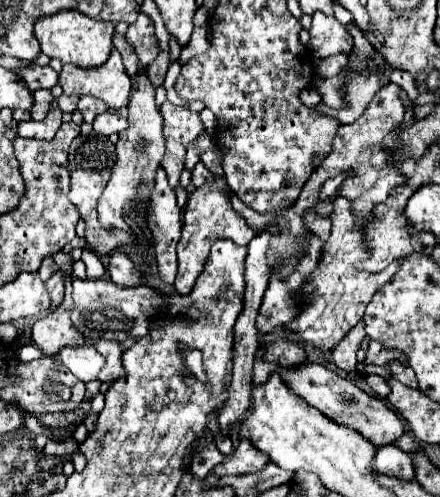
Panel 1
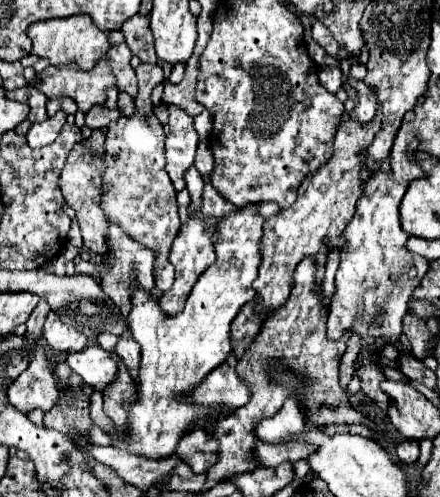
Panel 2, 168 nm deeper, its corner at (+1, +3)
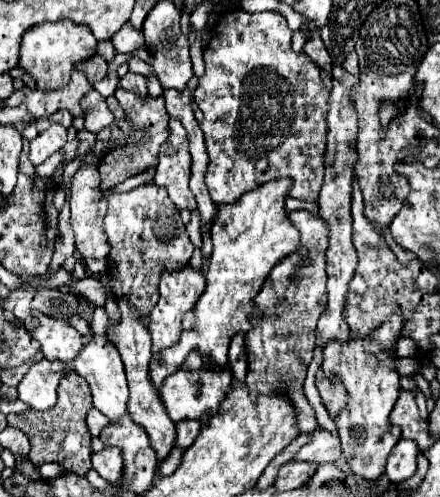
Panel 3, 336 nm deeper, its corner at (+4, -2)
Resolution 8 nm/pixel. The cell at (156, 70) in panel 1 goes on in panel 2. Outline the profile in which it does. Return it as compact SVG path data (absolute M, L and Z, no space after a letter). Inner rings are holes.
M140 64L136 68L138 78L138 96L136 96L136 114L108 126L106 134L106 172L104 172L104 194L102 210L108 218L114 218L124 230L138 238L144 246L150 246L156 254L154 278L156 286L166 292L174 284L174 266L168 260L172 240L180 230L176 190L164 170L164 128L154 116L154 106L150 102L150 92L154 86L164 82L164 72L158 64Z

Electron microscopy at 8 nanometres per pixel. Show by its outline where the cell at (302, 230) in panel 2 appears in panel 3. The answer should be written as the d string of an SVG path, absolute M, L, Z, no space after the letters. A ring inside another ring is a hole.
M293 211L291 223L301 231L301 243L309 249L311 265L301 267L295 279L289 279L293 269L299 265L299 255L289 255L289 259L283 259L275 265L261 293L257 295L257 305L263 311L263 317L251 319L256 328L251 329L245 339L249 351L249 371L245 383L249 387L251 399L257 399L259 393L275 395L275 391L291 399L299 423L299 435L305 435L319 425L315 419L315 411L305 397L303 386L307 365L311 363L315 349L315 325L327 307L325 251L329 227L319 215L311 215L309 211Z

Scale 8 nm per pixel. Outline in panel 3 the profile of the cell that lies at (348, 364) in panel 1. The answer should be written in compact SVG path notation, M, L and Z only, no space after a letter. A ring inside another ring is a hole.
M319 379L317 381L317 389L321 395L321 401L329 413L329 417L337 417L343 403L347 403L347 395L343 391L343 387L339 387L339 383L327 383L327 379Z

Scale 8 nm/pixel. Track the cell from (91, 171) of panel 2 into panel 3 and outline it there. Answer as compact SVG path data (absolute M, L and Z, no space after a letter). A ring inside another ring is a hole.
M83 165L75 175L73 175L73 185L71 185L71 227L75 233L75 245L79 253L85 259L103 259L109 255L109 243L107 235L103 231L103 217L107 211L107 201L103 193L99 191L99 171L97 165Z

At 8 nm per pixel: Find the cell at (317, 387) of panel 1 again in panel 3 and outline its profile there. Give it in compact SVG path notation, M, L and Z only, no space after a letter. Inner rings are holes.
M175 371L167 375L161 389L157 393L161 395L161 403L173 423L183 419L199 419L203 413L215 415L215 409L219 409L219 403L223 401L223 395L231 387L231 373L229 371Z

